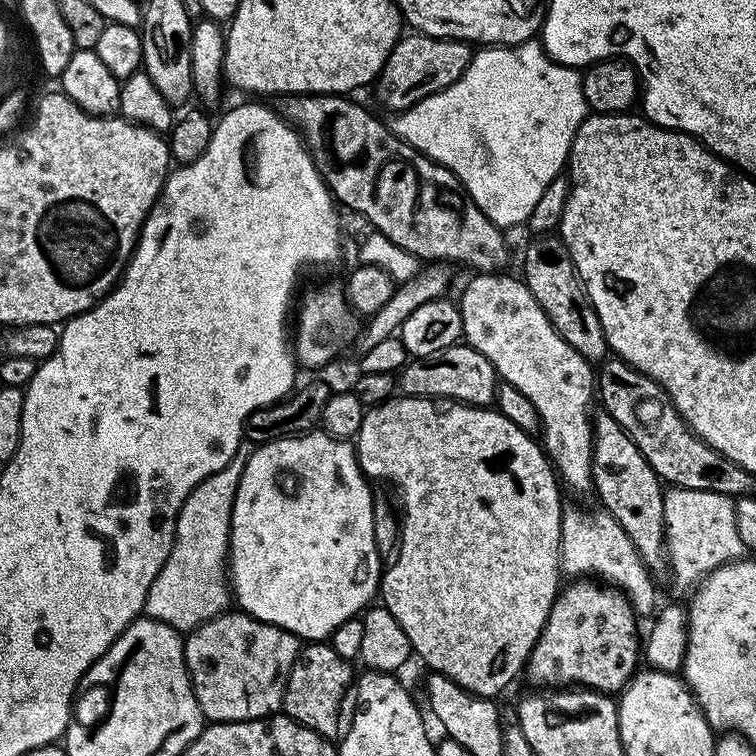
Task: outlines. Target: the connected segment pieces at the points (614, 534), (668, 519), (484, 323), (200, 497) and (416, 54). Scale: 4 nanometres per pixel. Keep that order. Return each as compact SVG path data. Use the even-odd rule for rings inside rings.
M565 507L560 518L560 554L564 558L580 556L581 562L593 568L601 581L619 588L632 603L632 609L641 617L651 617L657 611L653 573L642 562L638 550L634 550L634 542L626 538L626 530L618 526L609 512L587 512L584 508Z
M689 488L667 489L663 502L663 524L665 553L670 570L674 574L674 588L678 592L687 593L695 589L705 576L716 568L733 560L743 559L747 553L745 543L738 535L735 501L726 495L714 494L712 491L690 490Z
M476 274L458 297L462 314L463 343L469 348L478 350L494 366L497 377L503 383L514 386L514 390L522 390L540 419L539 435L544 436L542 447L552 467L565 489L573 488L576 492L593 491L592 485L592 435L594 404L594 368L589 364L566 338L562 338L554 330L554 326L546 318L542 306L534 302L534 294L524 284L523 279L516 280L509 274Z
M241 443L240 449L234 458L230 458L226 467L194 486L186 502L182 502L182 510L176 515L170 554L162 570L158 570L154 582L150 582L150 590L146 594L143 615L147 619L157 620L181 634L187 634L199 624L221 615L229 607L230 588L226 583L228 535L232 529L238 482L242 478L242 470L246 470L246 462L252 450L251 443Z
M419 34L401 35L388 63L384 65L384 71L378 77L380 100L386 107L393 108L393 113L405 112L410 106L422 102L422 98L438 94L446 90L446 86L458 82L470 66L473 55L473 45L466 40L447 40Z

